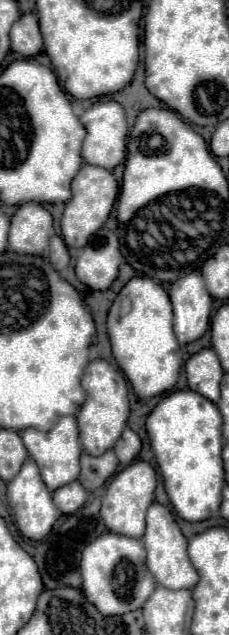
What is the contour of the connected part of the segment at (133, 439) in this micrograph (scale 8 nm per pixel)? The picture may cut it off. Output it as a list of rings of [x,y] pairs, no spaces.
[[[125,427],[125,431],[123,431],[123,435],[121,435],[121,439],[115,443],[115,447],[113,447],[113,451],[115,451],[115,455],[119,457],[119,461],[121,463],[131,463],[135,457],[137,457],[137,453],[139,453],[139,449],[141,449],[141,441],[139,441],[139,437],[137,437],[137,433],[135,431],[131,431],[129,427]]]

